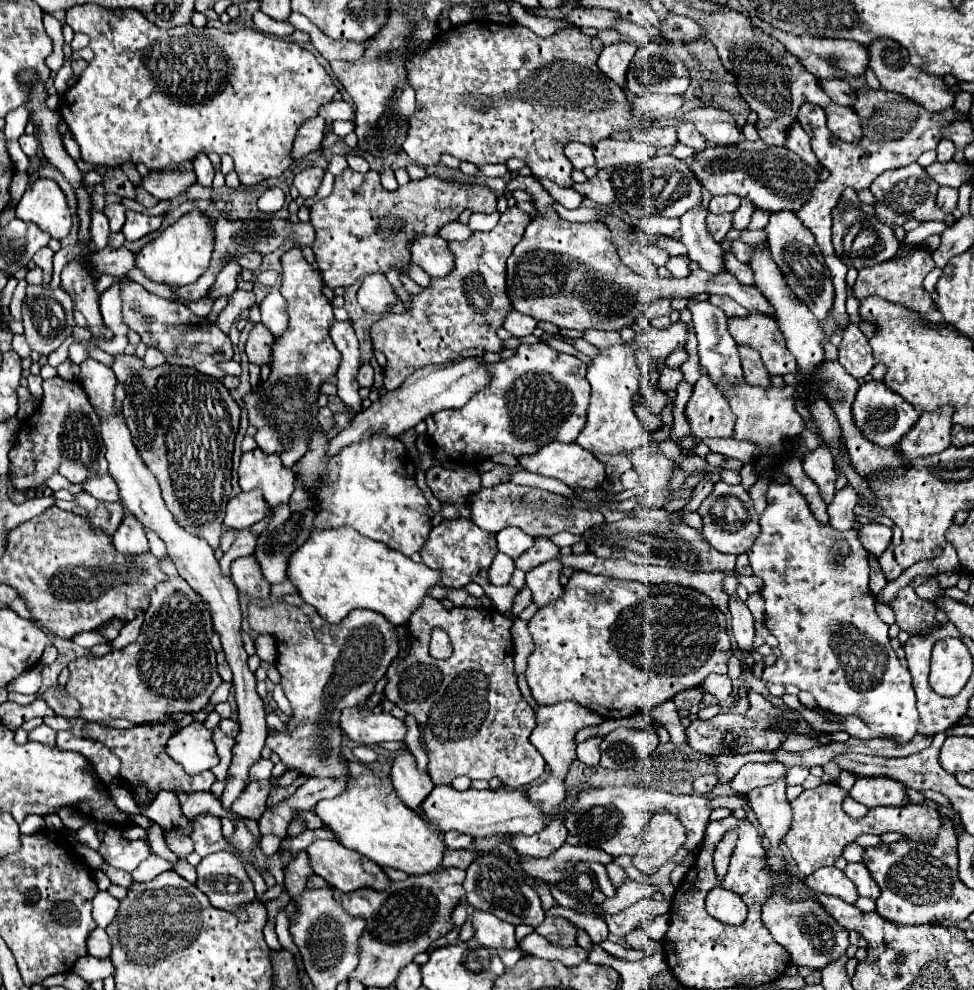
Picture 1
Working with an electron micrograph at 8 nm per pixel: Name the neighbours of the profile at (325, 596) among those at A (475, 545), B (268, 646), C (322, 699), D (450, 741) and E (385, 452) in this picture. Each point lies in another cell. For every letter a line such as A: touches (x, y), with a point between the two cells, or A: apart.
A: touches (434, 568)
B: apart
C: touches (348, 613)
D: touches (416, 609)
E: touches (365, 537)

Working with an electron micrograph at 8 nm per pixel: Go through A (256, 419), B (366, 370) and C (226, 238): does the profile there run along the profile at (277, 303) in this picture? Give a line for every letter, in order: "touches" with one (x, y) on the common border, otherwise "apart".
A: touches (287, 310)
B: apart
C: apart

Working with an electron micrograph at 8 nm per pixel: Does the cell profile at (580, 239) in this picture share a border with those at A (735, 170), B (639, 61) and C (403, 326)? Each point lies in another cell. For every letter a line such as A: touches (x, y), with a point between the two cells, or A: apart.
A: apart
B: apart
C: touches (506, 264)

